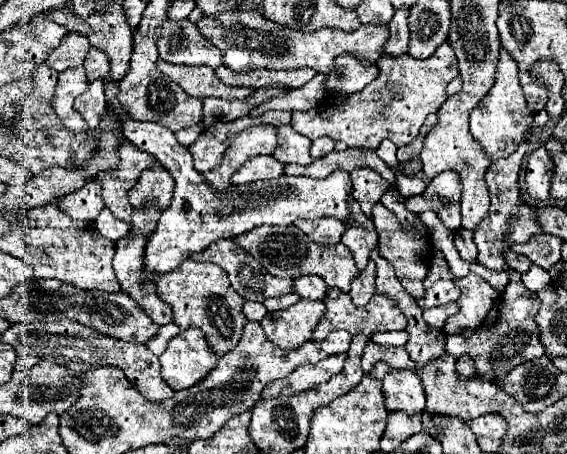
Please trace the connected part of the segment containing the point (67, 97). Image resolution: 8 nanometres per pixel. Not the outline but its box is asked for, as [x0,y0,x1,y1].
[54,67,88,131]

